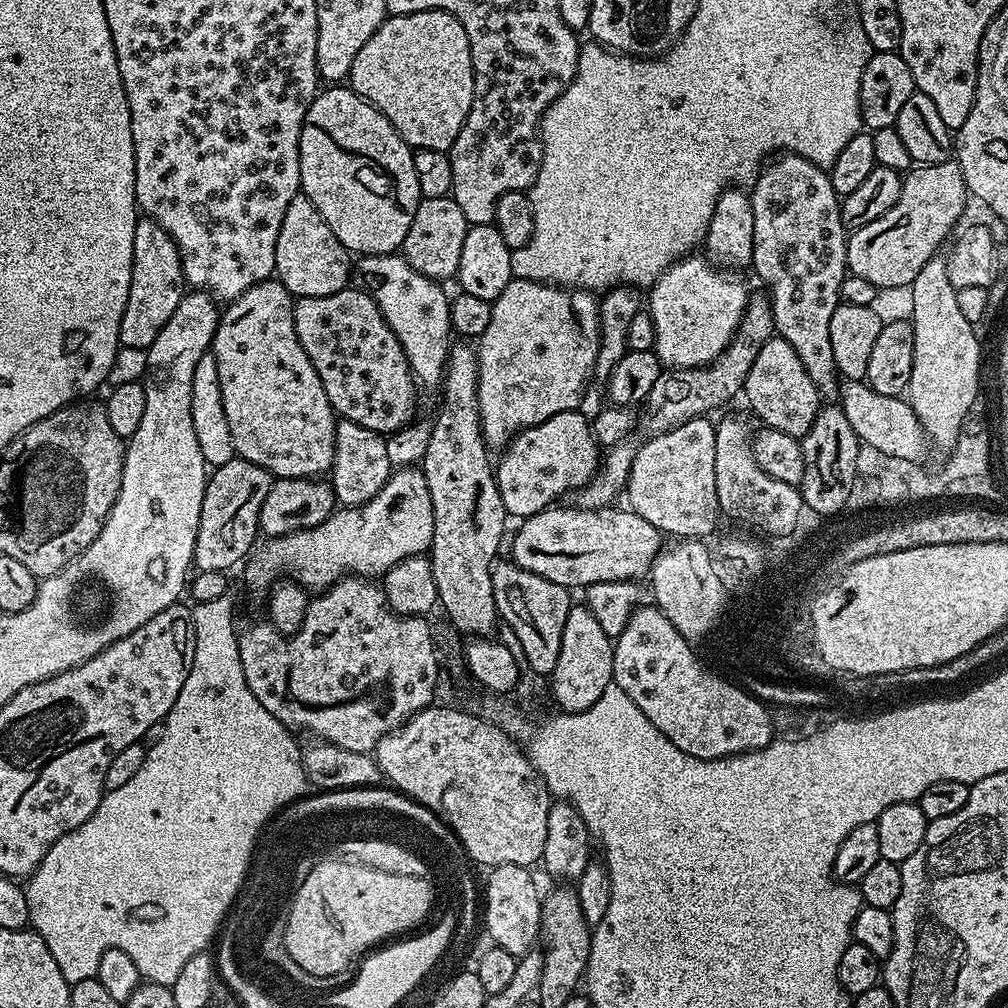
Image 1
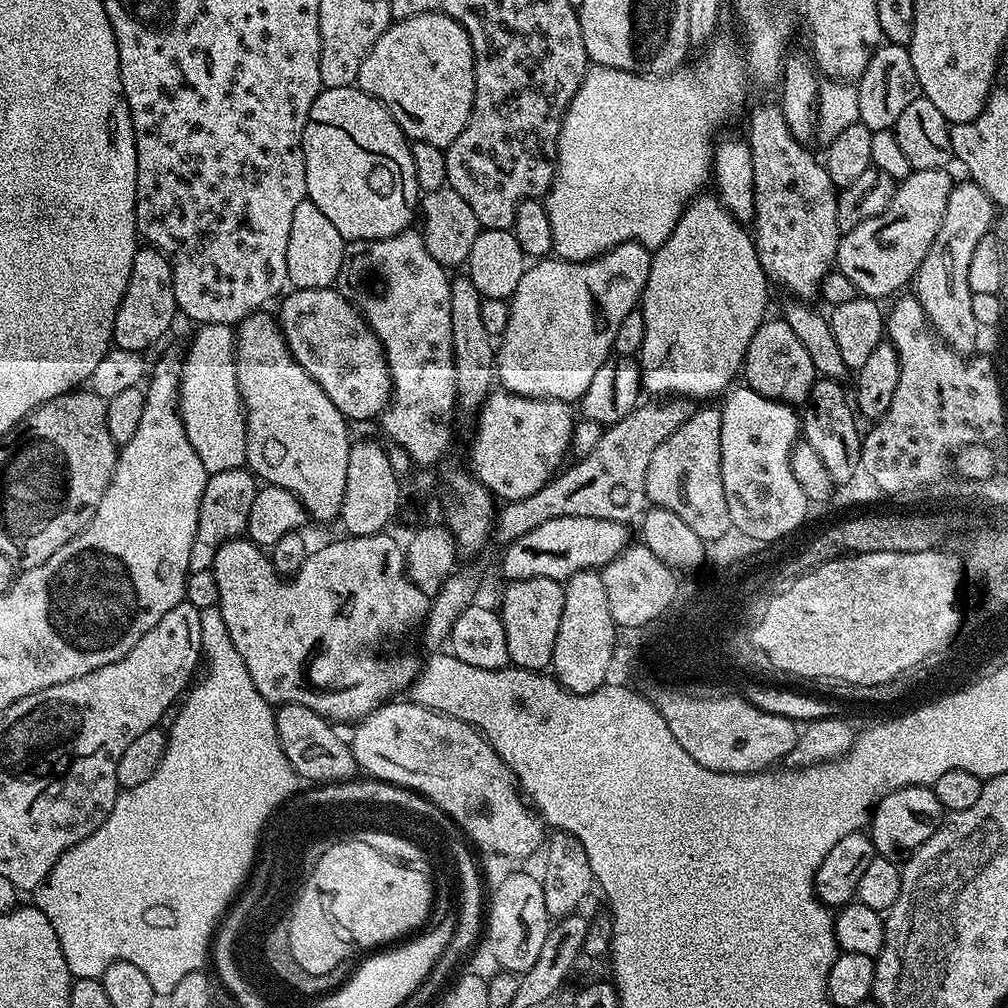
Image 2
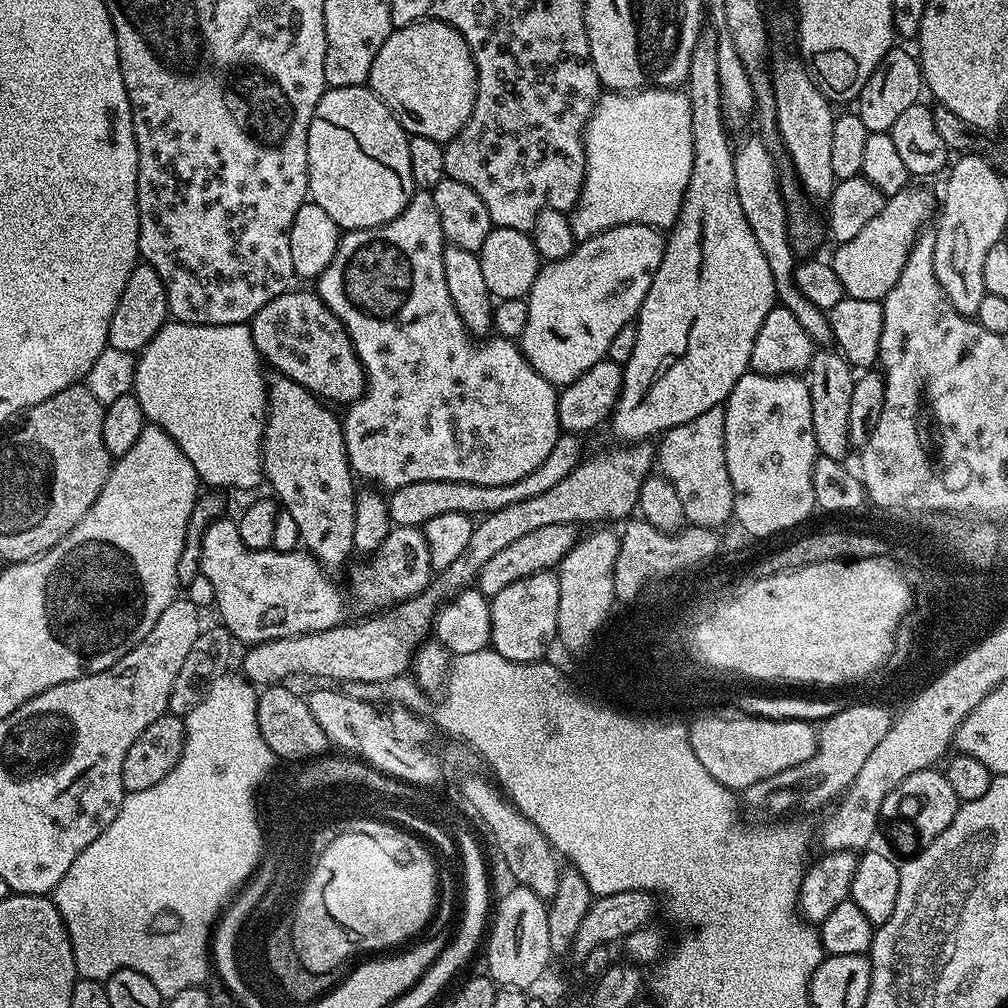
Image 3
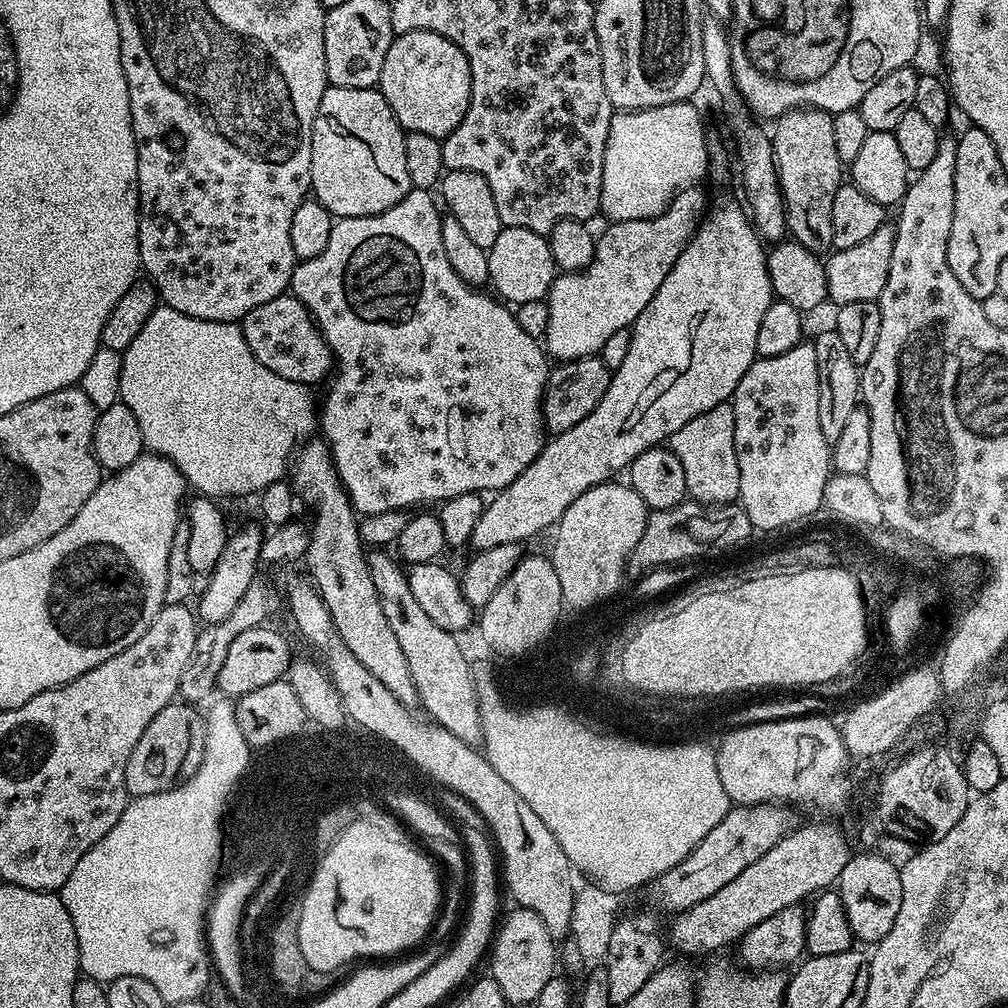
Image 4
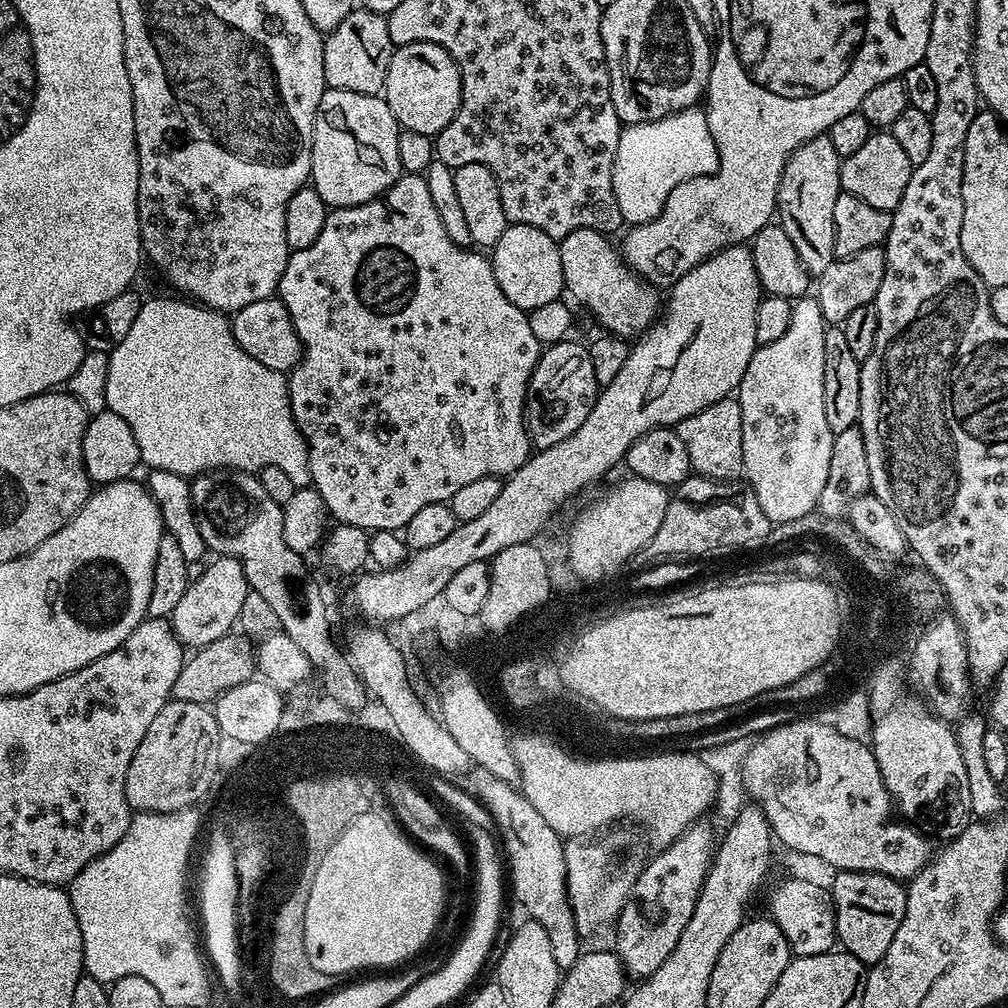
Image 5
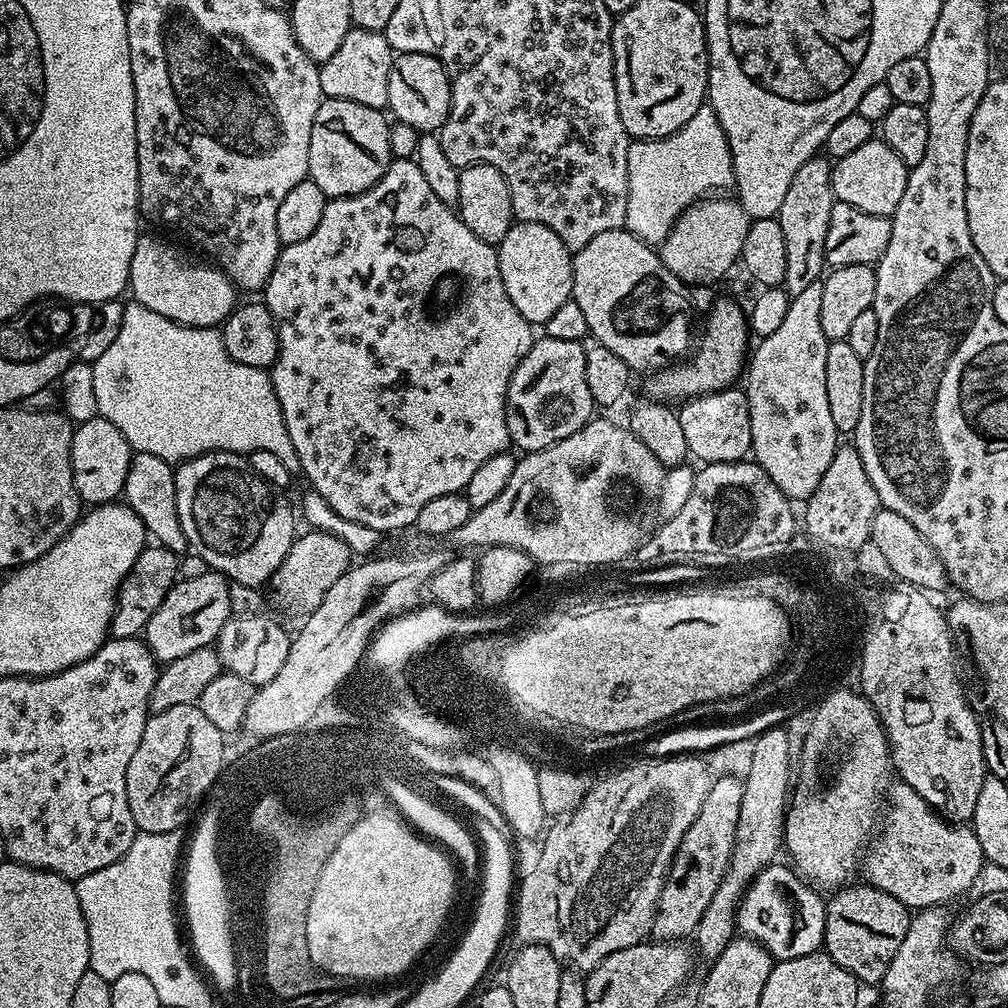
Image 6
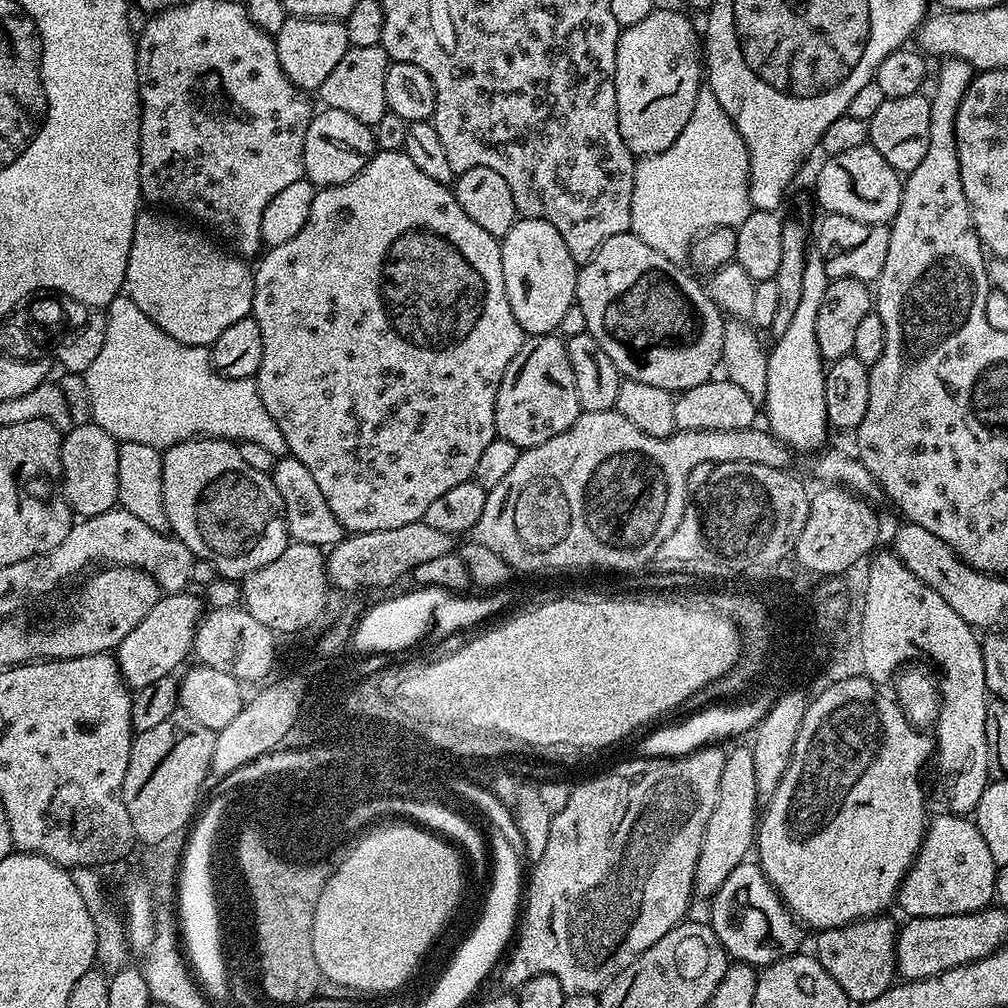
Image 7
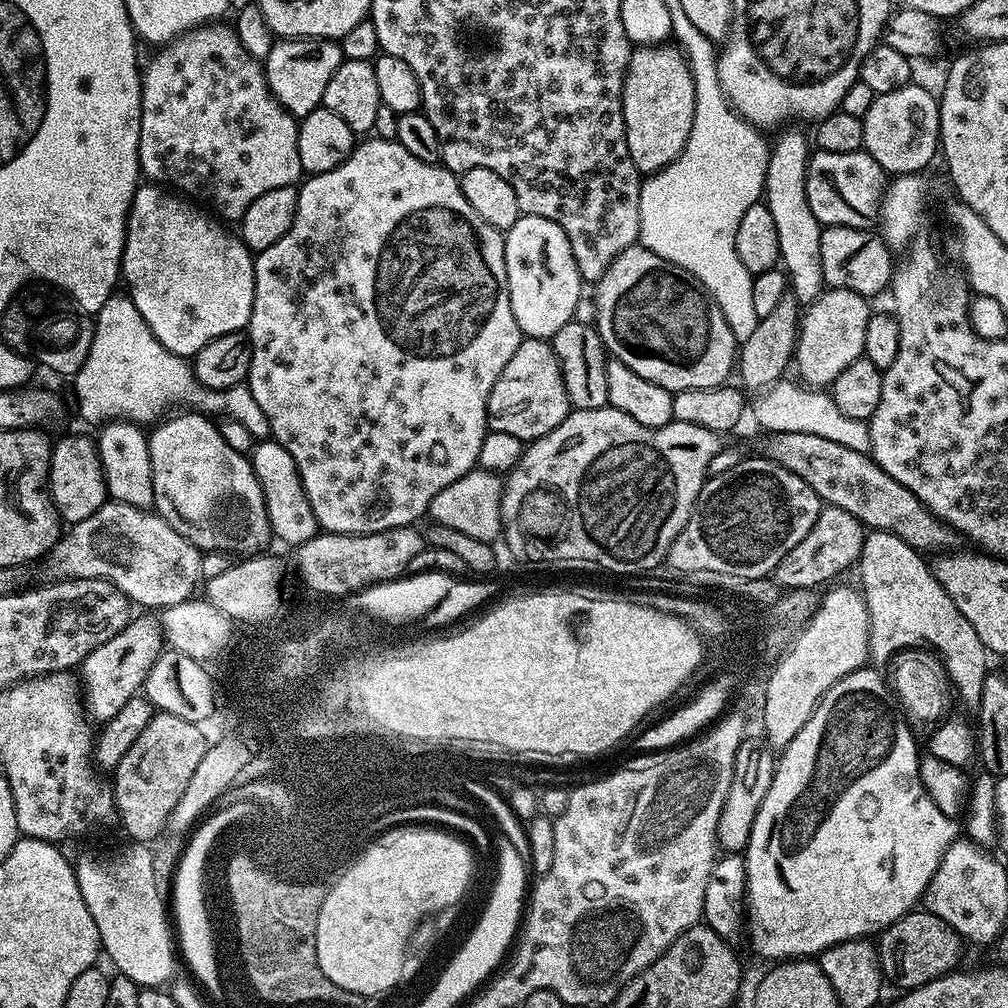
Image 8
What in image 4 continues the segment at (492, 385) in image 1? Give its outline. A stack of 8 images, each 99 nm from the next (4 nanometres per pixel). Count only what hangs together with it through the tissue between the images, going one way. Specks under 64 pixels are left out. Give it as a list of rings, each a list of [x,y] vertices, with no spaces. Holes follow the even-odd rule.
[[[700,186],[681,188],[664,212],[645,220],[618,220],[609,223],[604,233],[595,237],[596,249],[592,261],[578,272],[560,272],[556,281],[550,286],[546,297],[548,317],[546,330],[542,337],[543,347],[547,355],[556,362],[577,360],[583,356],[595,356],[599,353],[602,342],[608,341],[614,330],[631,328],[632,323],[646,310],[646,302],[654,298],[658,286],[670,274],[674,262],[678,262],[678,254],[690,242],[700,221],[704,219],[706,203],[704,192]]]

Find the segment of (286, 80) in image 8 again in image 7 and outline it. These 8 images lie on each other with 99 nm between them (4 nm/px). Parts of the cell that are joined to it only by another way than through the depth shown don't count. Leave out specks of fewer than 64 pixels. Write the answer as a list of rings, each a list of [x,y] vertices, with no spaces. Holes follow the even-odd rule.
[[[289,15],[282,30],[274,33],[278,62],[296,87],[301,90],[319,90],[322,82],[334,71],[334,66],[342,62],[342,54],[350,47],[347,38],[347,26],[336,18],[305,18]]]

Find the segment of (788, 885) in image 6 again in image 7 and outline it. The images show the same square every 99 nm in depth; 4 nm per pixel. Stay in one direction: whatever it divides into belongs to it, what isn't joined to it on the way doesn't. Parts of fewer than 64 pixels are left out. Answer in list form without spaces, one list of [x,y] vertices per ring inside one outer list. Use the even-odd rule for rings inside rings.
[[[745,862],[734,866],[734,870],[730,870],[730,878],[726,878],[726,882],[722,882],[722,886],[718,886],[718,890],[710,897],[710,904],[710,923],[714,934],[733,961],[767,966],[801,951],[801,925],[795,916],[786,915],[784,901],[766,878],[759,863]]]

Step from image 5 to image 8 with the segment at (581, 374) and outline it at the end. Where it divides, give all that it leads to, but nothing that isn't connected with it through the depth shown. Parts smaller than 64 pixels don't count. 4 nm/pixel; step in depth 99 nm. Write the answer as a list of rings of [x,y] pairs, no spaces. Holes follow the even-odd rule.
[[[521,339],[514,358],[506,362],[506,370],[498,374],[488,399],[488,426],[491,431],[514,434],[514,438],[531,442],[550,434],[568,417],[570,405],[562,370],[548,340]]]

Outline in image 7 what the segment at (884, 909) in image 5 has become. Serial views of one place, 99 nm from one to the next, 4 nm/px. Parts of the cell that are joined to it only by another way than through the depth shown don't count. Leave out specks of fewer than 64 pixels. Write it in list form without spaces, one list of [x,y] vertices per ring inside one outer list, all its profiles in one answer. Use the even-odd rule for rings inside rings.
[[[888,914],[866,916],[852,924],[843,924],[837,928],[826,928],[819,933],[814,955],[824,967],[826,974],[842,986],[849,1001],[857,1005],[878,998],[886,989],[892,987],[897,979],[896,971],[896,934],[897,921],[892,921]]]

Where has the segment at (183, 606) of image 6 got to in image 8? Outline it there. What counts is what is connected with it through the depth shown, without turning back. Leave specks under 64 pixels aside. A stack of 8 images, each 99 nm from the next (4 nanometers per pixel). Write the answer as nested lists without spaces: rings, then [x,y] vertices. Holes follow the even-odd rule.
[[[152,614],[140,615],[144,616],[133,615],[128,625],[118,630],[110,642],[102,642],[98,650],[84,659],[82,690],[87,709],[97,721],[114,718],[114,714],[118,714],[118,710],[122,710],[122,706],[126,706],[126,702],[130,702],[130,698],[134,698],[143,689],[154,662],[165,651],[166,639],[161,621],[157,617],[155,620]]]

